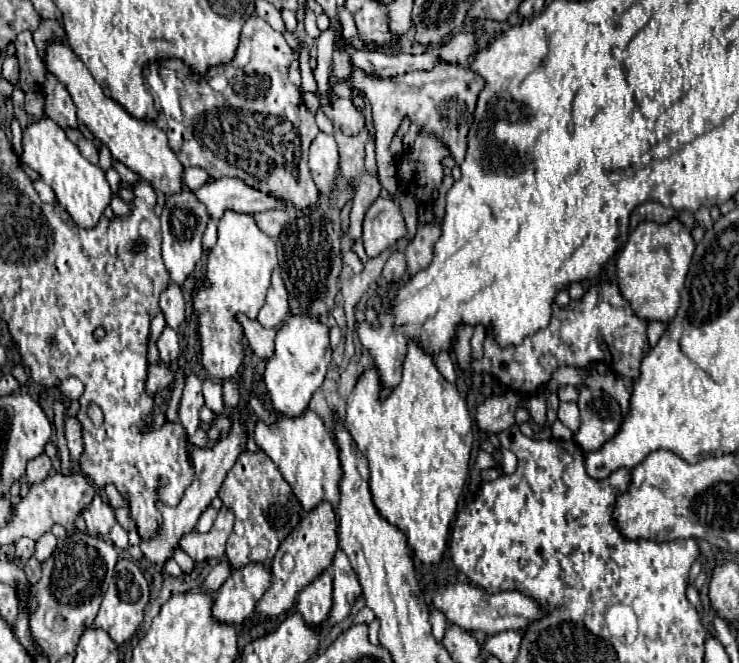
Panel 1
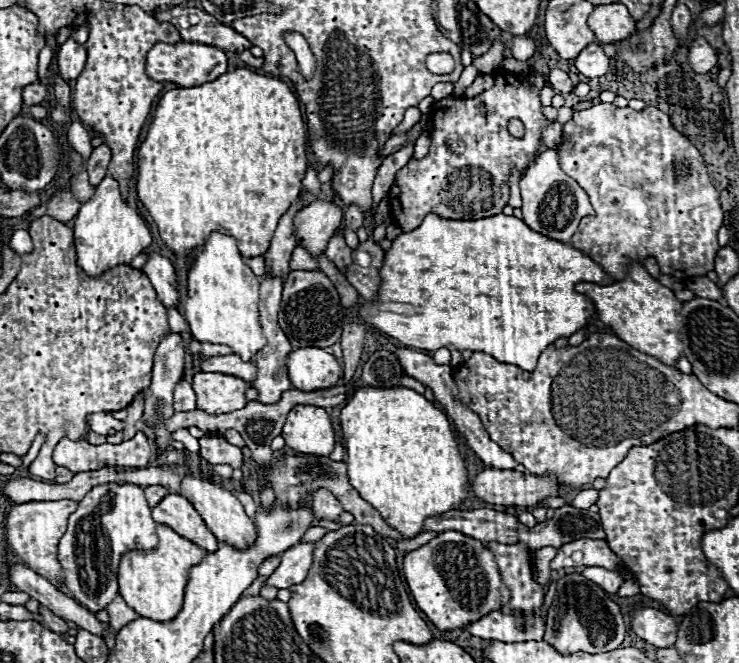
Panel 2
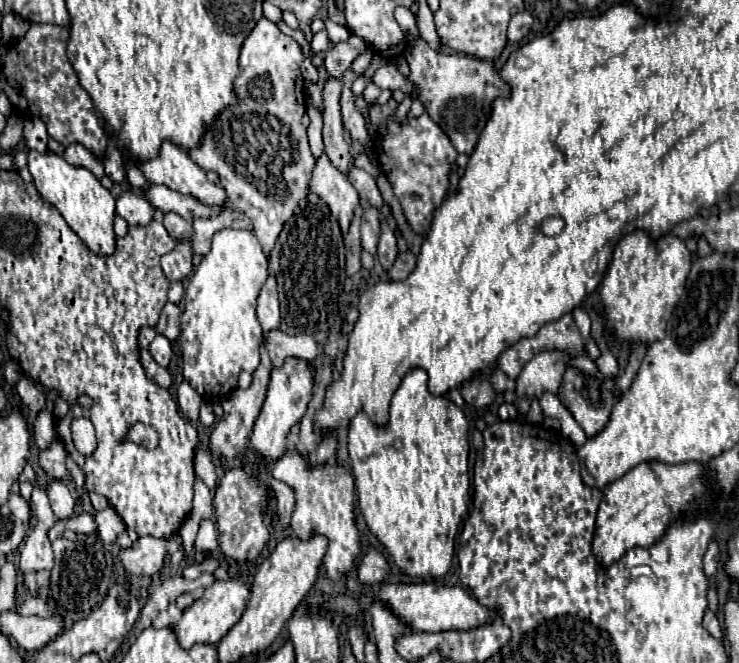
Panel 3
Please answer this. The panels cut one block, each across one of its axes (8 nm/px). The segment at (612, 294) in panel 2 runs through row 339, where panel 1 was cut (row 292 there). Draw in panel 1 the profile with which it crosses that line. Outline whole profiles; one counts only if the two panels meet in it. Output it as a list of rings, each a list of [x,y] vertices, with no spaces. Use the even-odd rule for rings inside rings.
[[[642,222],[630,232],[630,238],[616,262],[616,282],[624,300],[628,300],[632,312],[646,322],[668,324],[680,306],[680,292],[688,274],[688,266],[694,254],[694,240],[690,230],[680,222],[666,226],[654,222]]]

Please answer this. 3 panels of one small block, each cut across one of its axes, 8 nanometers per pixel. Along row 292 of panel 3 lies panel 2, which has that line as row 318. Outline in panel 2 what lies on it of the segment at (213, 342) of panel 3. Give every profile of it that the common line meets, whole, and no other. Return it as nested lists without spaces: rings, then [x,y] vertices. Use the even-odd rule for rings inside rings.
[[[212,232],[202,248],[188,270],[188,296],[180,310],[198,342],[232,346],[234,354],[250,362],[266,346],[258,320],[258,276],[244,264],[232,236]]]

